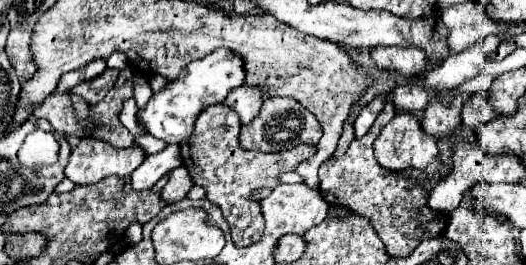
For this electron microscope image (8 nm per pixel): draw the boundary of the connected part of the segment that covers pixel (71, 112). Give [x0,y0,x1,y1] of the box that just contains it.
[33,93,85,137]

